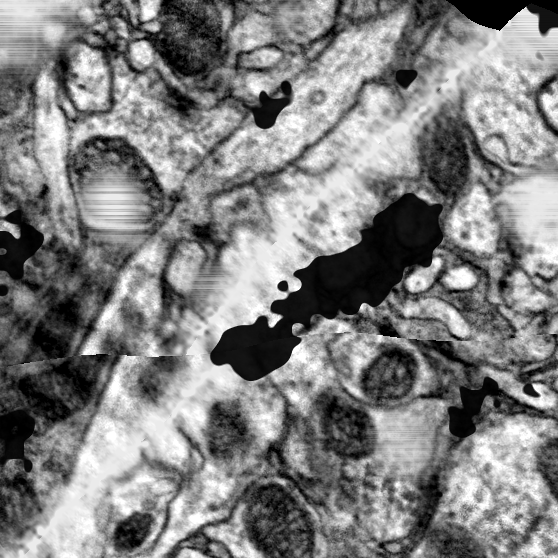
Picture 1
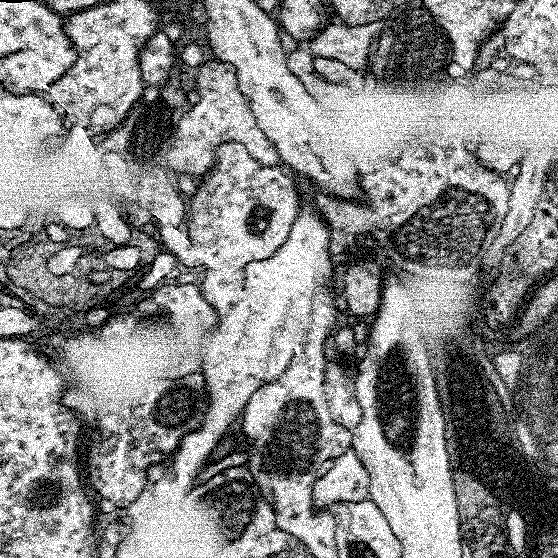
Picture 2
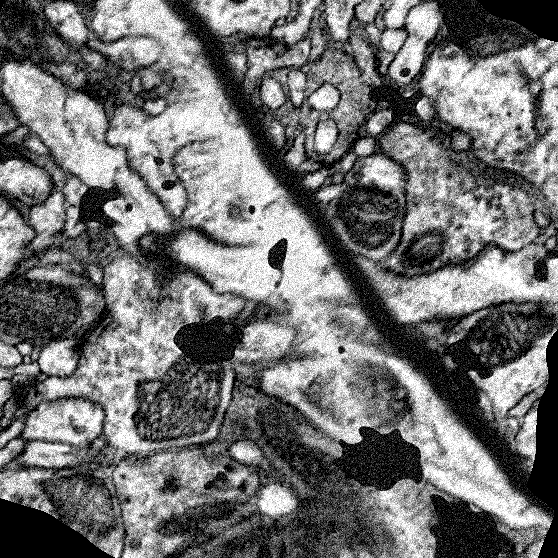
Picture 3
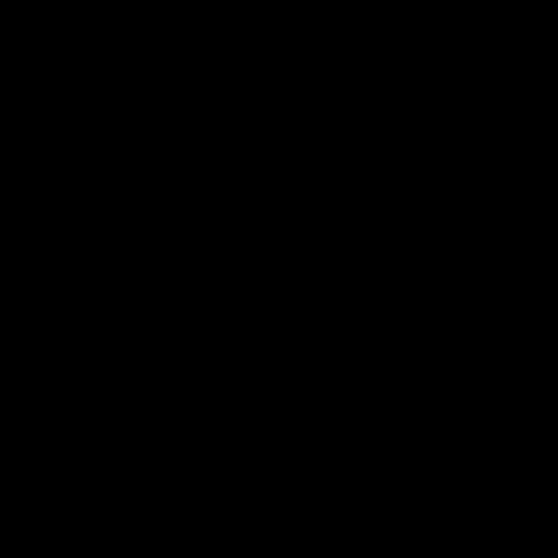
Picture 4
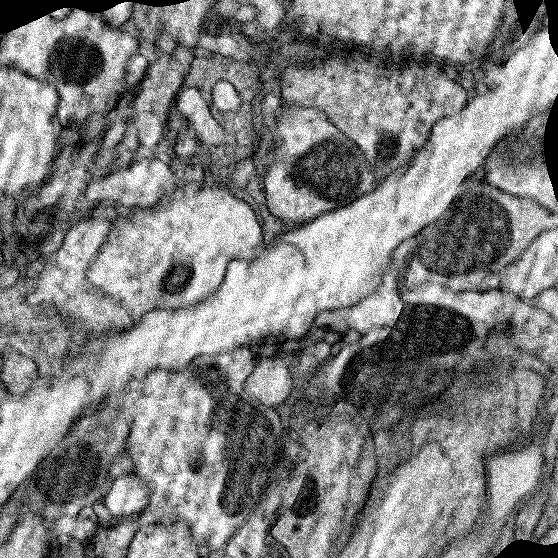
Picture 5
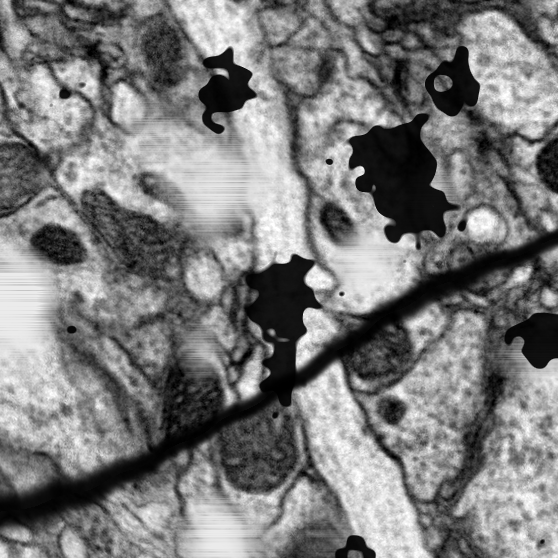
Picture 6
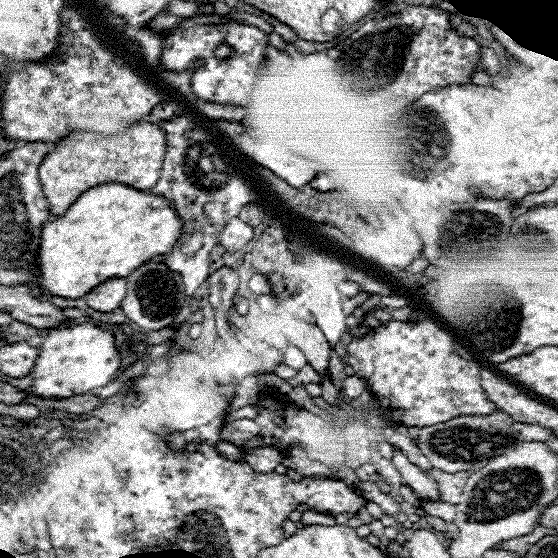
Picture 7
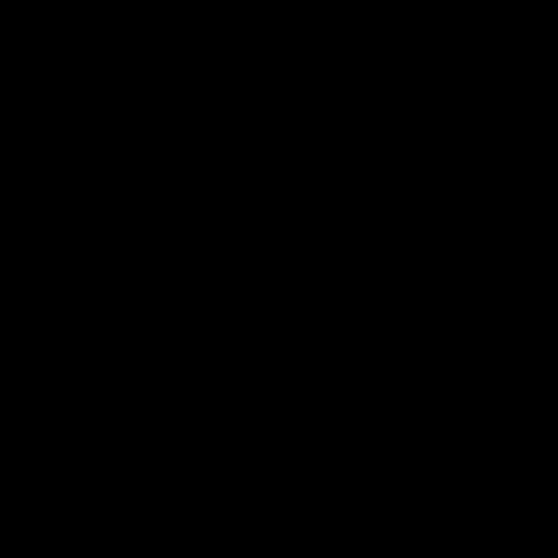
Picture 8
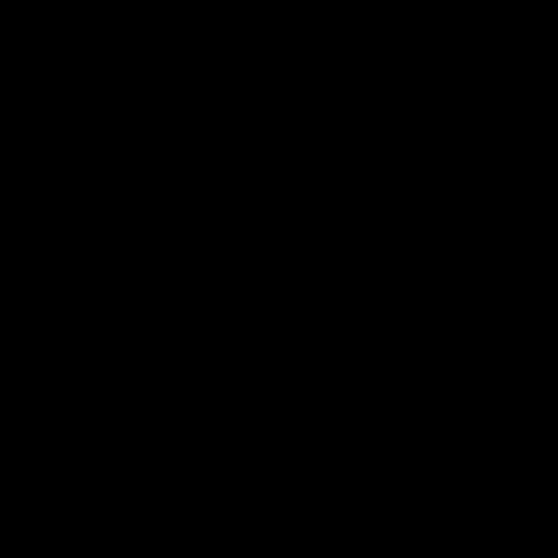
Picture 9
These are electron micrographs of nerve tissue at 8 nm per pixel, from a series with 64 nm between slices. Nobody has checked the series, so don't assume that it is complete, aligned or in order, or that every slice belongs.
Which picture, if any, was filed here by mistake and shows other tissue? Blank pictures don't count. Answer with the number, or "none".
7

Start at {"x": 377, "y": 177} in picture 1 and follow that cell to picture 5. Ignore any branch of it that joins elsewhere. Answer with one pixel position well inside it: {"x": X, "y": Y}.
{"x": 63, "y": 283}

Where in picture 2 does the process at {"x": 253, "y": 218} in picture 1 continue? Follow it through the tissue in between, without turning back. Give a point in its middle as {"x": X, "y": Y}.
{"x": 400, "y": 171}

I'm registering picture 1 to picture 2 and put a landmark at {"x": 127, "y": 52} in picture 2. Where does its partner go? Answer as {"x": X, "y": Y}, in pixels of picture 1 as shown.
{"x": 487, "y": 76}

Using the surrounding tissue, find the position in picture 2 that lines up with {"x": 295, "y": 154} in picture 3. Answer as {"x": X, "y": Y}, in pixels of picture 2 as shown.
{"x": 123, "y": 255}

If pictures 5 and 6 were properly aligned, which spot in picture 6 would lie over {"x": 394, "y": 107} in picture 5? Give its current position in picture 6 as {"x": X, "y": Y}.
{"x": 425, "y": 425}

